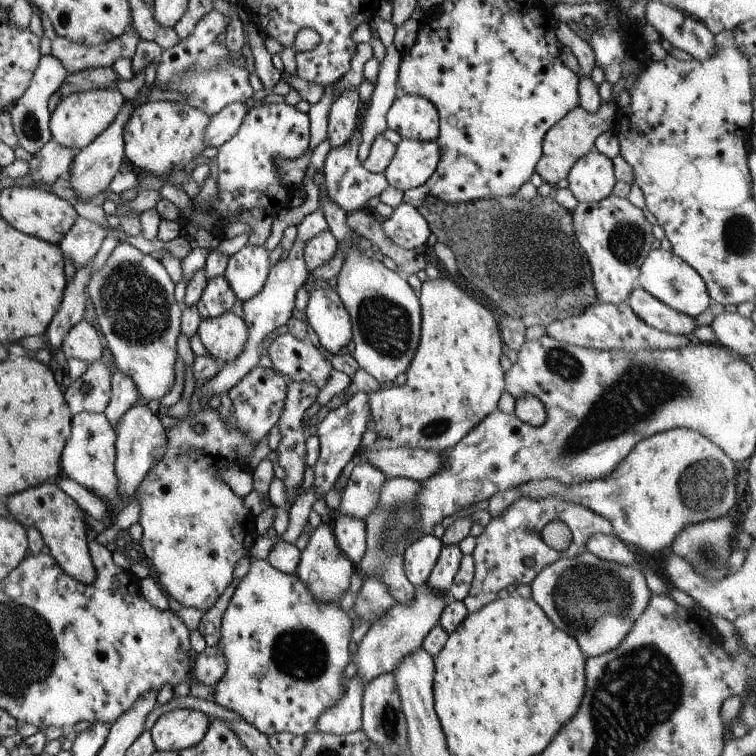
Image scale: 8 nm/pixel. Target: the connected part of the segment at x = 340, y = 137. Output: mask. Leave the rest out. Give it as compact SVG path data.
M357 89L342 90L331 103L328 110L326 137L330 148L334 149L347 145L347 139L357 129L359 116L362 112Z

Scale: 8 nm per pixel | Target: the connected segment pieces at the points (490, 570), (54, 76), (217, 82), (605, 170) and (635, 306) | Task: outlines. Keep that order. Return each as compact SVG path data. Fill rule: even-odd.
M551 497L550 499L515 499L504 511L500 513L500 516L496 519L491 519L485 526L484 531L475 537L475 546L470 554L474 562L474 575L470 582L469 590L465 595L465 598L461 601L463 606L469 613L474 613L479 610L484 604L491 602L497 598L499 590L505 589L509 584L524 585L530 584L535 578L535 575L548 564L551 564L554 560L561 557L573 558L577 556L581 551L586 550L586 540L595 533L601 533L604 535L612 534L611 523L602 516L595 514L592 510L585 508L584 506L564 501ZM551 520L561 520L569 532L571 532L571 544L569 544L569 550L567 552L555 552L549 546L545 546L545 542L541 540L541 528L551 522Z
M51 54L41 55L27 90L8 109L18 146L21 146L25 152L29 152L32 156L38 150L41 150L41 147L51 139L48 127L50 112L48 111L47 103L49 98L54 98L56 90L59 86L62 86L63 79L67 75L68 72L63 68L60 60L57 60Z
M211 9L193 27L191 34L167 49L162 49L154 78L155 87L161 90L186 92L185 103L196 109L204 110L210 117L219 112L226 104L243 101L255 93L248 84L248 72L243 67L234 67L228 62L227 49L215 44L215 38L224 32L228 24L224 14Z
M594 148L574 162L565 179L578 203L592 203L605 198L612 193L616 183L611 159Z
M639 286L630 292L625 304L647 326L662 333L687 335L697 327L690 316L669 308Z

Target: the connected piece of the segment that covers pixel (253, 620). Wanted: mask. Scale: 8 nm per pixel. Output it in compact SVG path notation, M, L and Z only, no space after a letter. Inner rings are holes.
M249 554L249 566L246 573L233 584L233 592L229 597L227 606L223 611L220 620L219 640L216 646L221 651L225 661L225 670L223 676L212 686L212 701L222 709L235 713L239 719L243 719L266 737L275 733L289 733L295 736L304 736L316 728L316 722L323 711L331 708L344 693L341 681L343 678L343 669L350 661L347 652L347 644L351 640L350 634L355 624L349 619L346 612L339 608L337 602L331 601L322 605L321 601L316 601L312 594L307 592L308 588L295 576L295 574L285 574L275 570L265 559L252 559Z

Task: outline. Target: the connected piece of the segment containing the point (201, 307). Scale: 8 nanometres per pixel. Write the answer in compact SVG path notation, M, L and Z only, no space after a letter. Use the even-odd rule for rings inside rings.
M224 275L207 279L196 307L201 319L213 318L231 311L237 304L231 287L227 284Z

